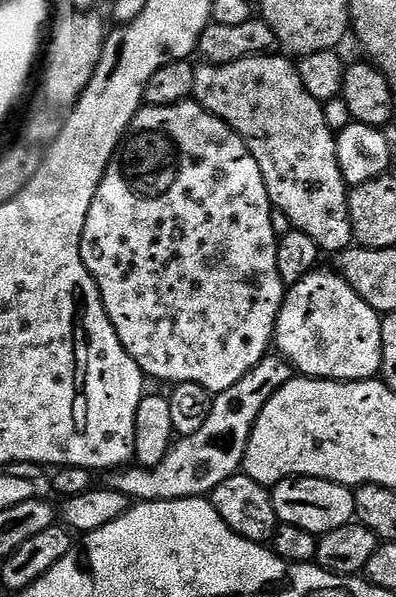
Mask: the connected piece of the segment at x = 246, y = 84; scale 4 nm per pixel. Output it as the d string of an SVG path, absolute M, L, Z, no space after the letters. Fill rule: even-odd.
M265 54L235 60L213 67L208 70L212 72L205 76L204 73L197 75L195 99L200 107L217 116L219 120L224 120L248 143L248 148L260 164L273 209L279 215L281 212L292 223L291 227L295 231L304 232L314 238L321 253L343 253L353 247L351 244L354 244L354 227L352 211L348 208L350 185L340 169L340 155L336 149L337 133L332 133L332 128L328 125L328 116L324 113L325 105L315 100L310 90L306 90L299 67L295 63L292 65L287 60L287 55L276 55Z

